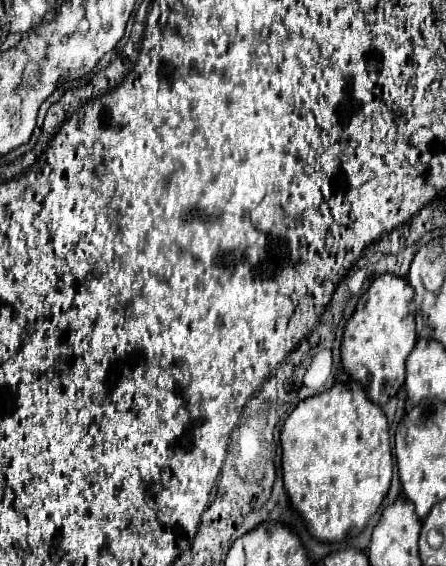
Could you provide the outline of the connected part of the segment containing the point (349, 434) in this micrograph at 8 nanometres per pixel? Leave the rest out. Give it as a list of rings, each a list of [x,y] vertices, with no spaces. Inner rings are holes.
[[[350,381],[348,385],[336,383],[324,393],[308,397],[296,405],[284,421],[280,433],[282,445],[282,479],[292,505],[302,515],[310,535],[318,541],[342,541],[348,533],[358,535],[370,517],[382,505],[392,479],[392,449],[388,447],[388,421],[384,411],[372,403],[366,389]]]

